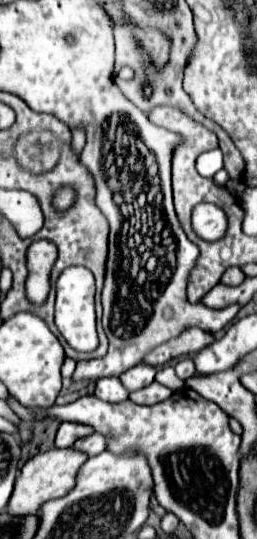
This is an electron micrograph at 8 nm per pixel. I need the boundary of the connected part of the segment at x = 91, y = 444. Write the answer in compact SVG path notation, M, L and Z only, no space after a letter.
M93 433L93 435L89 435L89 437L81 437L81 439L77 439L75 443L73 443L73 447L77 449L77 451L83 451L85 455L97 455L97 453L101 453L101 451L105 451L105 437L101 435L101 433Z

